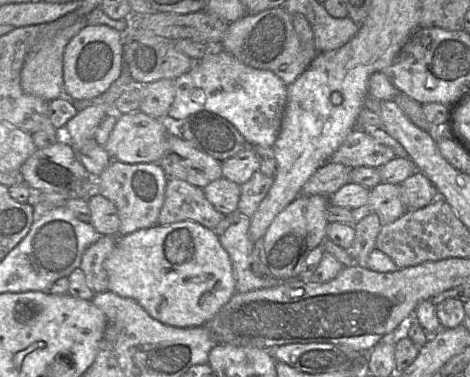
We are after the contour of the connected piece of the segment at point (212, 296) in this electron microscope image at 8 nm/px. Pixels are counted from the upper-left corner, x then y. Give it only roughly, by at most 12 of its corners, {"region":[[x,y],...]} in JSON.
{"region":[[188,220],[118,237],[107,291],[203,327],[236,282],[212,230]]}

